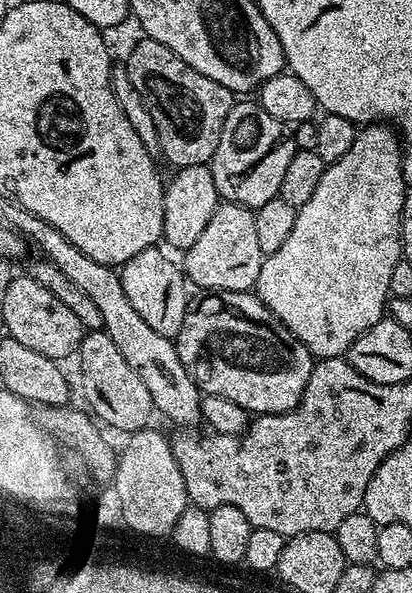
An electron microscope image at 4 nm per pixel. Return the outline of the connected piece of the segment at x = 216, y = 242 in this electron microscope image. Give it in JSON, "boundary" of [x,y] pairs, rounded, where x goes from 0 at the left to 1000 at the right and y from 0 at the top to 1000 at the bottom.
{"boundary":[[[532,341],[476,413],[447,425],[447,462],[464,479],[500,491],[602,491],[626,482],[641,432],[626,411],[609,351]]]}

